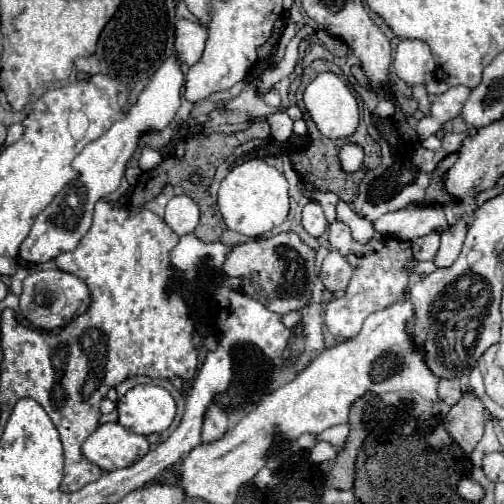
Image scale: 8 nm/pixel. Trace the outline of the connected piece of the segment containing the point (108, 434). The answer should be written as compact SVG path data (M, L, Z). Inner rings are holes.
M118 422L100 424L82 444L82 454L102 470L118 470L148 454L146 436L122 428Z

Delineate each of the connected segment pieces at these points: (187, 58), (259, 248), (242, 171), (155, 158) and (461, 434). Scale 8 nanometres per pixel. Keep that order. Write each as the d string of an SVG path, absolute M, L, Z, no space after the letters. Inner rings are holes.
M178 20L174 46L176 46L176 50L180 50L180 60L188 66L196 64L202 56L206 38L208 38L208 32L204 26L194 24L190 20Z
M282 232L268 240L256 240L234 246L224 262L224 272L228 276L242 276L246 294L252 294L252 284L256 284L262 298L266 292L268 310L278 314L288 314L304 308L312 298L312 286L318 278L314 260L316 260L314 248L304 244L298 234Z
M252 158L234 166L218 188L218 210L224 224L246 236L262 236L288 216L288 180L274 166Z
M144 148L138 164L140 164L142 170L152 170L152 168L156 168L160 162L162 162L162 154L160 154L160 152L156 152L156 150L152 150L152 148Z
M470 390L462 392L460 402L454 404L444 418L446 430L454 436L454 440L464 452L472 452L474 446L480 442L484 422L486 422L484 404Z

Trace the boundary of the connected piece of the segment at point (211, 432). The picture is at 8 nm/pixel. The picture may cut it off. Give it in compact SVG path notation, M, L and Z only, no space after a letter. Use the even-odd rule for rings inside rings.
M212 406L208 410L208 418L204 418L204 430L202 430L202 442L210 444L214 440L220 440L226 434L228 426L228 416L220 406Z

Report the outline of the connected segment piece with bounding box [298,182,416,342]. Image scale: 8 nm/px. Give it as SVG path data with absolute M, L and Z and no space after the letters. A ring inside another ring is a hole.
M300 182L298 188L302 190L304 196L310 196L312 200L316 200L324 214L326 214L326 220L330 222L330 246L334 250L338 250L352 266L354 266L354 276L348 284L348 288L344 290L344 296L342 298L332 298L326 306L326 326L330 330L330 334L336 338L336 340L350 340L354 338L364 320L372 314L372 312L378 312L378 310L384 310L396 302L402 302L408 298L406 294L406 288L408 288L408 276L412 274L414 266L416 266L416 258L412 254L412 242L410 240L398 240L398 238L390 238L390 236L378 236L378 238L370 238L368 242L358 242L352 238L352 232L350 228L340 222L336 218L336 202L338 202L338 196L334 192L322 192L322 190L306 190L306 184Z

